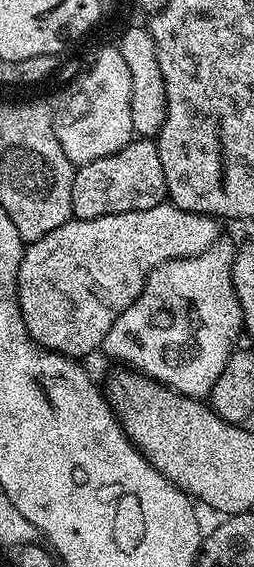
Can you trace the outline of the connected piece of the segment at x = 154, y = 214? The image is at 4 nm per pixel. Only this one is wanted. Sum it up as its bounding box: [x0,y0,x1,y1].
[19,201,221,361]

